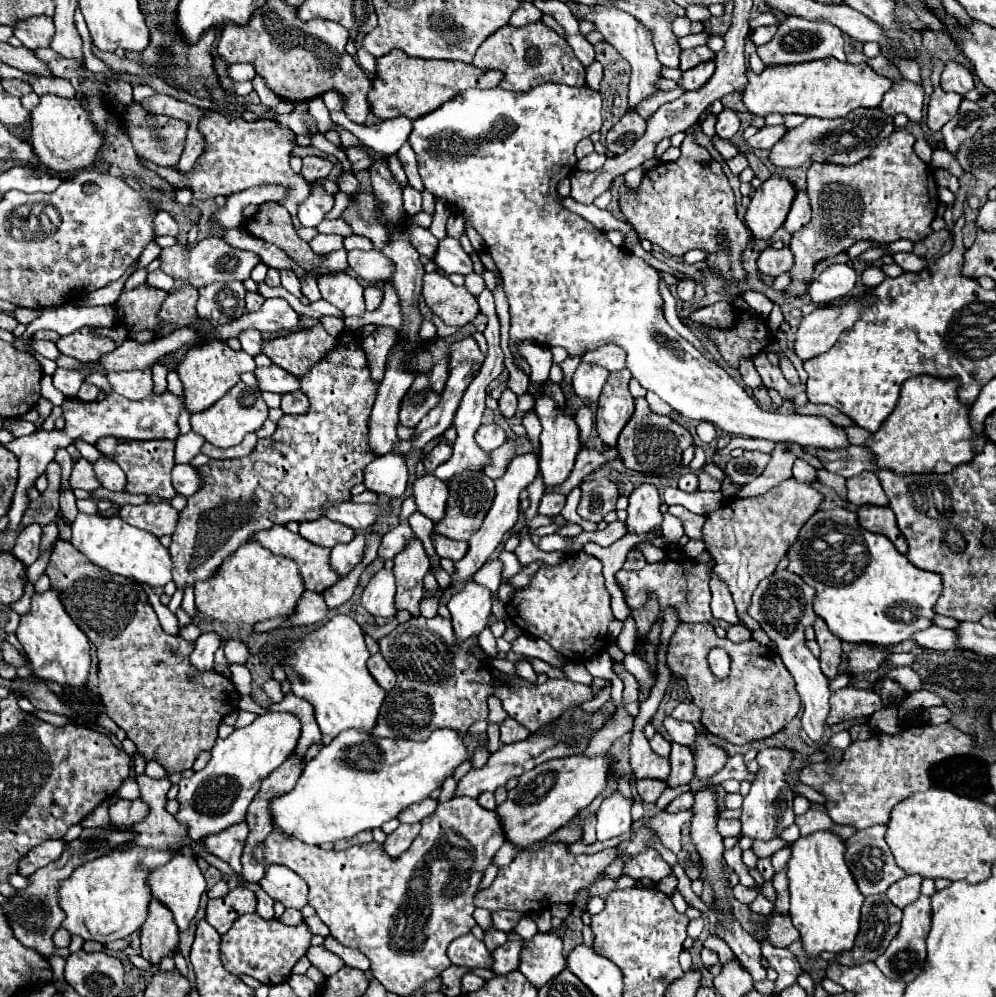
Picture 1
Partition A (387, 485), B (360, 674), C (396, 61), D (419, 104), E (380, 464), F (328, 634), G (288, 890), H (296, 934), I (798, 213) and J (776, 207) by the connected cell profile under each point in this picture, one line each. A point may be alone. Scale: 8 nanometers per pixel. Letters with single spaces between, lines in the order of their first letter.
A E
B F
C D
G
H
I
J

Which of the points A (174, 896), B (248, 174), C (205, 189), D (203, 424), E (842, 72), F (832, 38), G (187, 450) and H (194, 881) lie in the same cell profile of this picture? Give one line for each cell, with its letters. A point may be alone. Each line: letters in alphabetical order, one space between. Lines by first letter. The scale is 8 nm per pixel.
A H
B C
D
E
F
G

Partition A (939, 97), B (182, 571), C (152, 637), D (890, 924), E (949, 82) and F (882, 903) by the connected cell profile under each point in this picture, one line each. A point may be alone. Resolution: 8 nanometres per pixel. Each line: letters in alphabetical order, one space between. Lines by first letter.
A
B
C
D F
E

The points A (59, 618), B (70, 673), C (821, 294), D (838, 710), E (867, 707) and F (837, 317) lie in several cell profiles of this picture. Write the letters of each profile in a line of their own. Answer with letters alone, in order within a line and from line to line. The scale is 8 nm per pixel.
A B
C
D E
F

